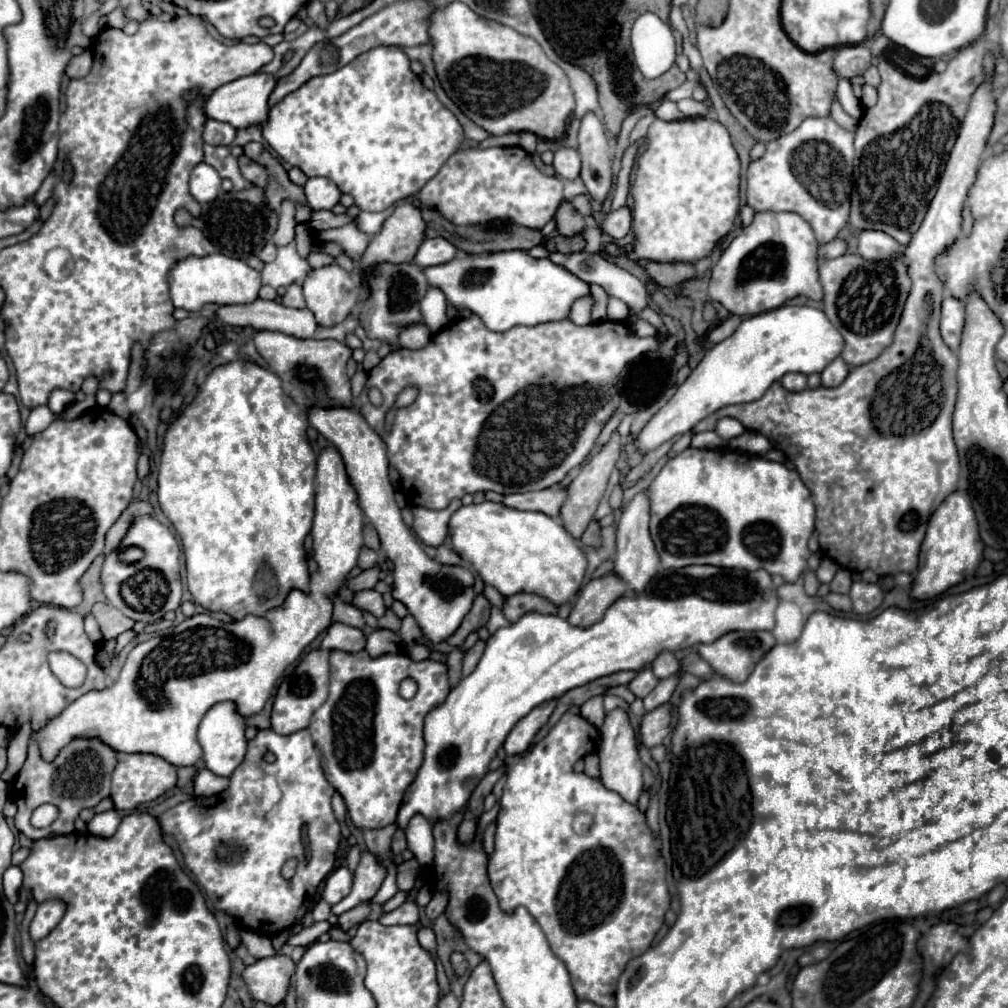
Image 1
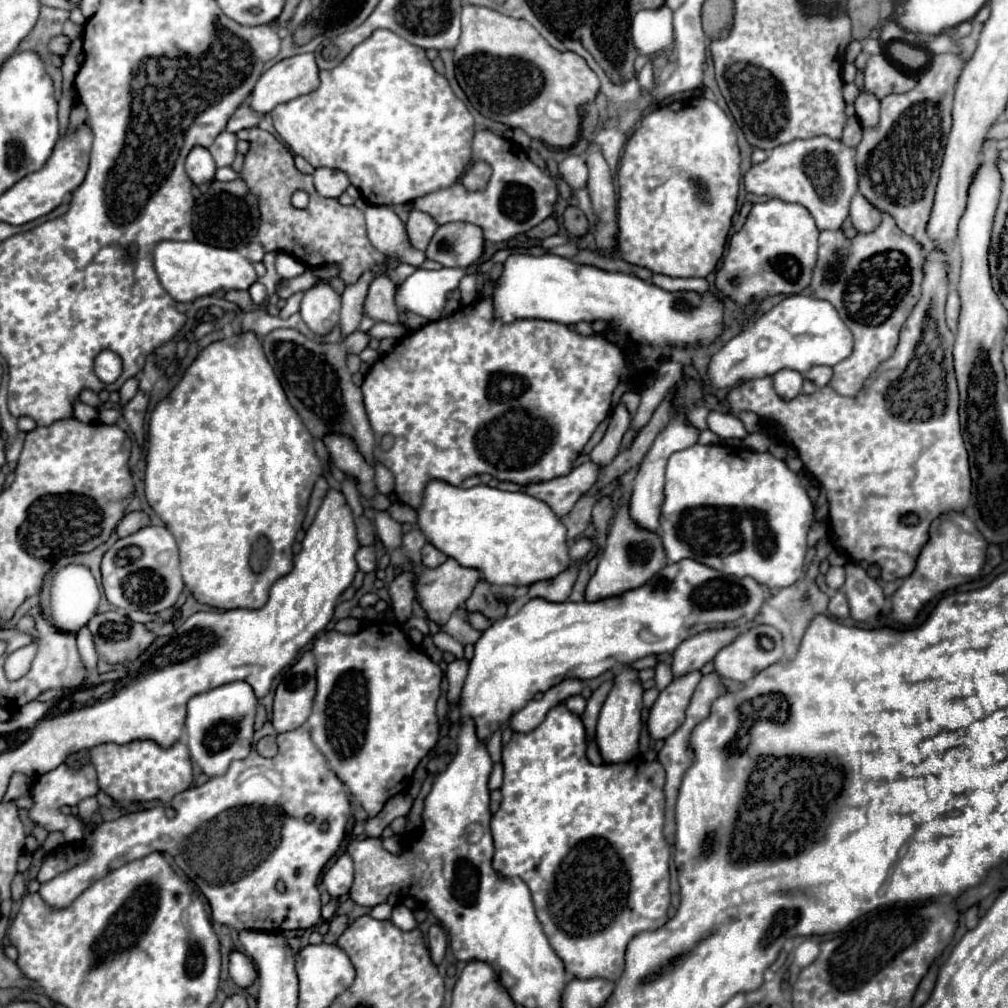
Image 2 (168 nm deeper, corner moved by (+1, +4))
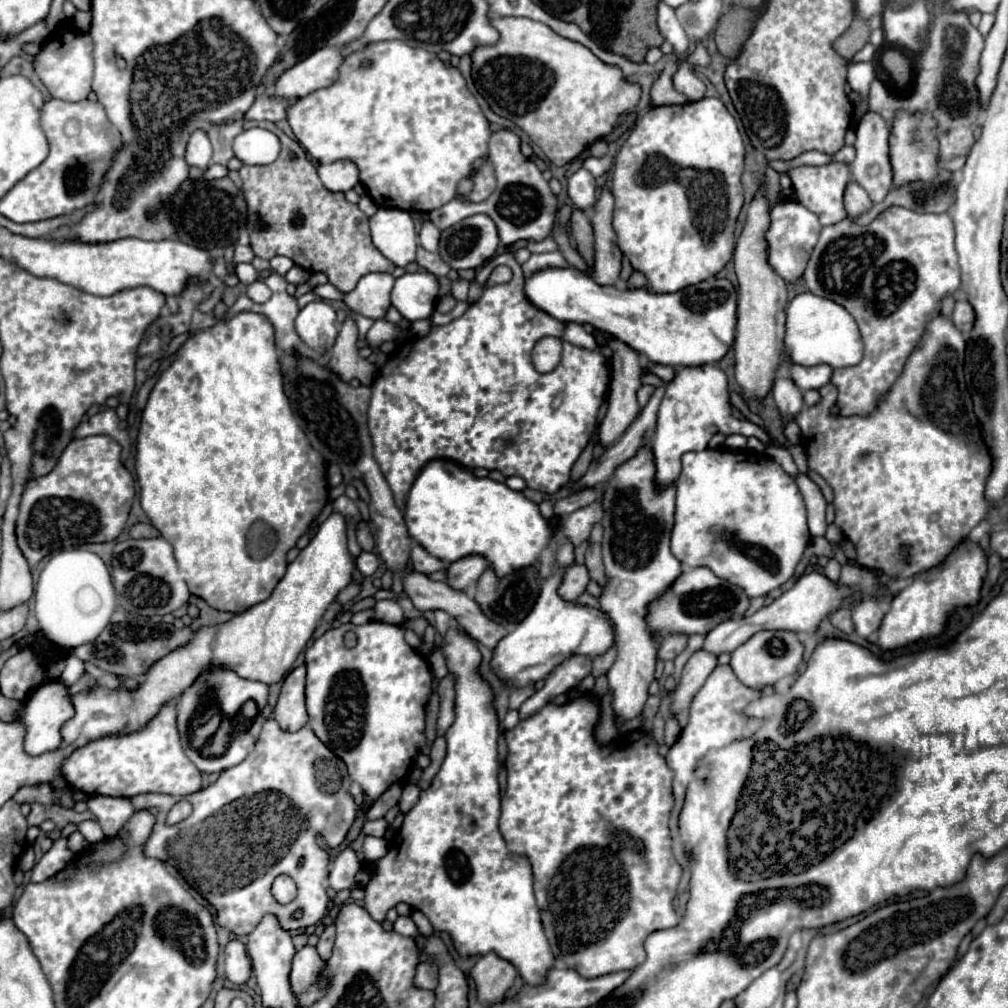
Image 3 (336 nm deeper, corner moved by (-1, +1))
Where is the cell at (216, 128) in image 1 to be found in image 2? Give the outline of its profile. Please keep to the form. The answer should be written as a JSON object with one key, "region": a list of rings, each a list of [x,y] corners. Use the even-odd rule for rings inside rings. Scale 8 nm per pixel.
{"region":[[[242,104],[242,106],[230,116],[230,120],[228,120],[228,124],[226,124],[226,132],[236,134],[236,132],[240,132],[240,130],[244,130],[244,128],[256,126],[258,122],[260,122],[260,116],[258,116],[258,114],[252,114],[252,110],[248,110],[248,106]]]}

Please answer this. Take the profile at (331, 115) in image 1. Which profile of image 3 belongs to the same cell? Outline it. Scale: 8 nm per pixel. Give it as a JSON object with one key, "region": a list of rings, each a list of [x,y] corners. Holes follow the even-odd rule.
{"region":[[[380,41],[380,43],[370,43],[366,45],[362,51],[356,51],[352,53],[350,57],[346,57],[346,61],[342,63],[340,67],[340,77],[334,85],[326,87],[326,89],[318,89],[302,99],[298,99],[296,105],[292,105],[288,109],[288,123],[298,139],[298,143],[314,157],[318,159],[320,163],[334,163],[334,161],[340,161],[340,159],[348,159],[348,161],[354,161],[360,169],[360,181],[362,185],[366,187],[368,195],[374,199],[374,203],[378,207],[398,207],[398,209],[406,209],[406,211],[434,211],[442,205],[446,205],[448,201],[456,199],[458,197],[458,183],[466,177],[470,177],[472,169],[474,169],[474,161],[476,159],[482,159],[488,155],[488,139],[490,139],[490,123],[488,119],[484,117],[476,97],[468,91],[466,87],[466,79],[462,77],[462,73],[452,67],[450,63],[444,63],[438,59],[438,55],[430,53],[430,51],[424,51],[424,49],[418,49],[418,47],[410,47],[402,41]],[[364,61],[370,61],[368,67],[364,67],[362,63]]]}

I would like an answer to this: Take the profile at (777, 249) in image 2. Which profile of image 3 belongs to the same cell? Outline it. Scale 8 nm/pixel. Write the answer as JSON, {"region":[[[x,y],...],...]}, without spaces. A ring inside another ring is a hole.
{"region":[[[798,201],[778,203],[772,209],[770,217],[772,217],[772,223],[766,233],[768,251],[770,251],[770,265],[784,281],[796,281],[802,277],[802,273],[806,269],[806,261],[810,259],[810,253],[818,241],[818,233],[822,229],[822,225],[820,225],[818,217],[814,213],[810,213]]]}

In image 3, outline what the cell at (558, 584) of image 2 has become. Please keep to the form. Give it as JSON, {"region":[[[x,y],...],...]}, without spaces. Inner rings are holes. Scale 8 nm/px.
{"region":[[[572,565],[572,567],[566,571],[564,581],[562,581],[562,587],[558,589],[558,593],[560,593],[562,599],[566,599],[566,601],[576,601],[576,599],[586,591],[588,581],[590,581],[590,575],[588,575],[586,565]]]}

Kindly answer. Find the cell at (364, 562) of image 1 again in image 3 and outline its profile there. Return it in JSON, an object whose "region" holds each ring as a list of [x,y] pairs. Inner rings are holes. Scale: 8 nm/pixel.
{"region":[[[362,551],[360,557],[358,557],[358,561],[356,561],[356,569],[358,569],[364,577],[372,575],[372,573],[378,569],[378,557],[376,557],[376,553],[366,553],[366,551]]]}

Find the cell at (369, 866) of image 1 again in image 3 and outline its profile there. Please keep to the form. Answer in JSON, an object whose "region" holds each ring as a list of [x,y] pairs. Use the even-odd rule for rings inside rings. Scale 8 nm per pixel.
{"region":[[[448,629],[446,635],[444,635],[444,641],[442,641],[442,653],[444,653],[444,659],[446,659],[446,665],[448,665],[448,673],[452,673],[456,677],[456,683],[454,683],[454,689],[456,689],[456,703],[454,703],[454,711],[456,711],[456,719],[454,723],[450,725],[450,729],[446,731],[446,745],[448,745],[448,751],[446,751],[446,757],[444,757],[444,763],[440,767],[440,771],[436,773],[432,785],[420,793],[420,799],[418,803],[406,813],[404,817],[404,823],[398,831],[398,835],[392,839],[390,847],[388,847],[388,853],[378,859],[374,863],[376,867],[376,873],[372,875],[370,883],[364,887],[364,909],[376,919],[376,921],[384,921],[386,919],[386,913],[388,909],[396,907],[398,903],[408,903],[412,909],[420,909],[428,921],[432,923],[434,931],[446,931],[452,935],[452,941],[454,941],[454,947],[456,951],[462,955],[462,957],[468,957],[468,955],[482,955],[482,953],[498,953],[502,959],[510,961],[518,973],[522,975],[522,979],[530,985],[540,985],[546,977],[546,969],[552,967],[554,963],[554,955],[550,953],[550,945],[546,941],[546,935],[544,935],[544,929],[542,929],[542,921],[540,921],[540,909],[536,905],[536,899],[534,899],[534,889],[532,889],[532,867],[530,867],[530,861],[524,859],[524,857],[514,857],[510,855],[508,847],[506,847],[506,841],[504,837],[500,835],[500,829],[498,829],[498,817],[500,817],[500,787],[498,787],[498,751],[496,751],[496,741],[498,741],[498,715],[496,715],[496,707],[494,707],[494,691],[492,687],[488,685],[486,679],[480,677],[480,661],[482,661],[482,655],[478,651],[478,645],[474,643],[474,639],[466,633],[462,633],[460,629]]]}

